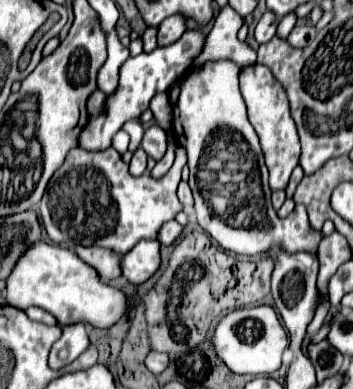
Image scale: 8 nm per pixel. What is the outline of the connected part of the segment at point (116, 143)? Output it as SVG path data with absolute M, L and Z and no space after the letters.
M119 131L113 135L113 141L111 141L111 147L117 149L117 153L125 153L127 151L127 145L129 145L129 135L125 131Z

